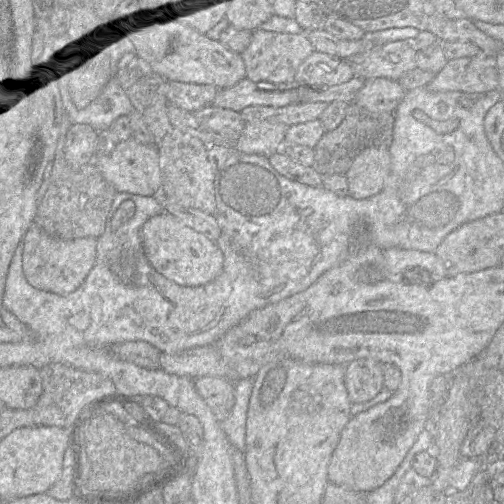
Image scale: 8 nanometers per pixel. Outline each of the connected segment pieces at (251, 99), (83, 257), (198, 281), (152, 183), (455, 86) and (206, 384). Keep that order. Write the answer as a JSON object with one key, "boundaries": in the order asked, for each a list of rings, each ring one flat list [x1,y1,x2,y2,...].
{"boundaries":[[[354,76,342,84,331,87,314,87,296,81,291,83,253,82,245,78,231,87,219,89,211,105,240,112,245,107,251,105,283,107,290,104,308,102,331,103,333,101,343,101,351,103,355,101,355,97,362,88,364,81,363,78]],[[32,223,24,234,23,240,23,273,27,282,38,290,68,295,83,283,95,262,96,238,56,239]],[[163,211,149,218,141,228,145,255,152,267,181,286,202,286,222,271,224,255,216,242]],[[134,138,119,141,113,150,105,155,95,155,93,164,117,192,128,192,142,196,156,196,162,190,162,171,159,152,154,144,142,144]],[[479,52,472,57,448,60,428,85,432,92,486,94,498,89,496,57]],[[202,376,193,379,195,389,205,401,219,422,229,416,234,403,234,383,214,376]]]}

